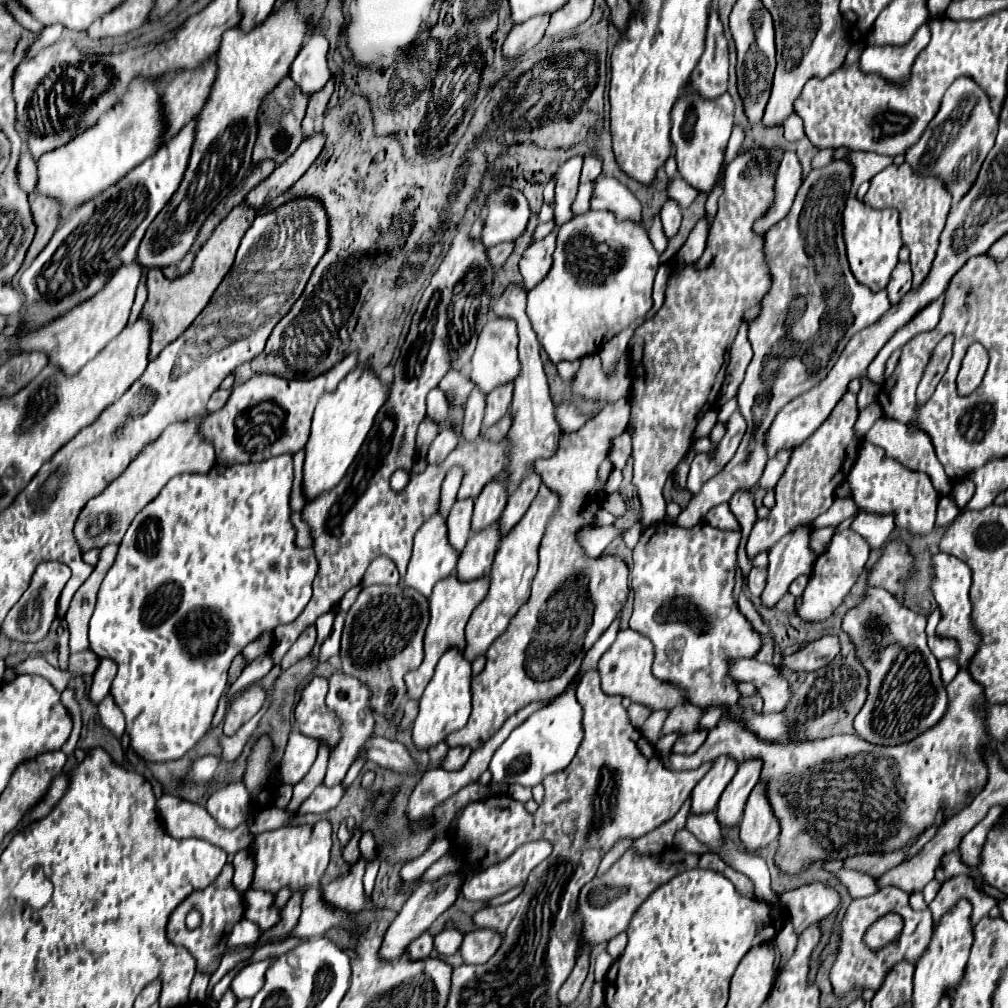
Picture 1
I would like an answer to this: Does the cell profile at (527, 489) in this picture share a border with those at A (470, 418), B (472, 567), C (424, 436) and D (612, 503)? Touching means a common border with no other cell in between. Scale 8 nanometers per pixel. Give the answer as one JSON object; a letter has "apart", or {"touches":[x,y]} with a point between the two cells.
{"A":"apart","B":{"touches":[498,530]},"C":"apart","D":"apart"}

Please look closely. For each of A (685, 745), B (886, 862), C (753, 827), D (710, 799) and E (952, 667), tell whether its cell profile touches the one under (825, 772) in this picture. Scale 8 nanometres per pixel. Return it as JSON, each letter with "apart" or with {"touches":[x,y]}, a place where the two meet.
{"A":{"touches":[696,750]},"B":{"touches":[874,853]},"C":{"touches":[771,808]},"D":{"touches":[727,756]},"E":{"touches":[953,677]}}

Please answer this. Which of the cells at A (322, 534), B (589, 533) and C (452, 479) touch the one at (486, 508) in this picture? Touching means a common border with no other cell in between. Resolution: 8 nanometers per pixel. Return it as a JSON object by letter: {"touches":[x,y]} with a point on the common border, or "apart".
{"A":{"touches":[481,490]},"B":"apart","C":"apart"}

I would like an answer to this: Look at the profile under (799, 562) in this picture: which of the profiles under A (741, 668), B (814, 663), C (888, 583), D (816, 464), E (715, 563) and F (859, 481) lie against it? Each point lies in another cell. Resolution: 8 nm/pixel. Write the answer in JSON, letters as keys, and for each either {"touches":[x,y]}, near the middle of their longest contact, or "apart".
{"A":"apart","B":"apart","C":"apart","D":{"touches":[787,534]},"E":"apart","F":"apart"}

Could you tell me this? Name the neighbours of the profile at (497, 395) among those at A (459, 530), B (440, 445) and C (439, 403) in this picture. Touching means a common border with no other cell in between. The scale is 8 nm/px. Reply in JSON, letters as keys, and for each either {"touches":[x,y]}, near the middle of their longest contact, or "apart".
{"A":"apart","B":"apart","C":"apart"}

